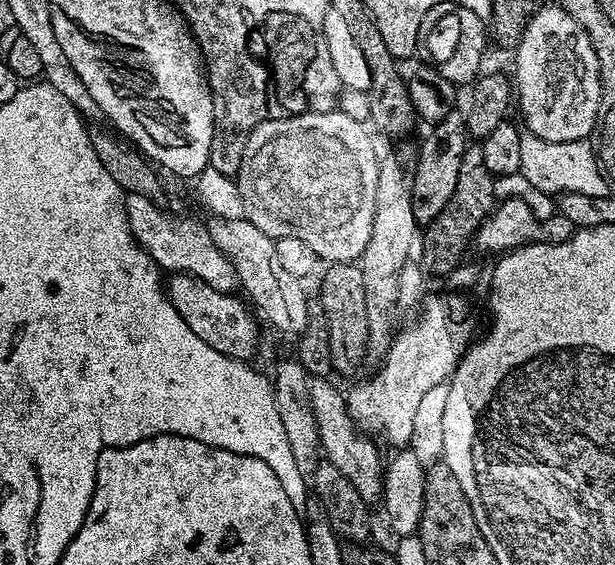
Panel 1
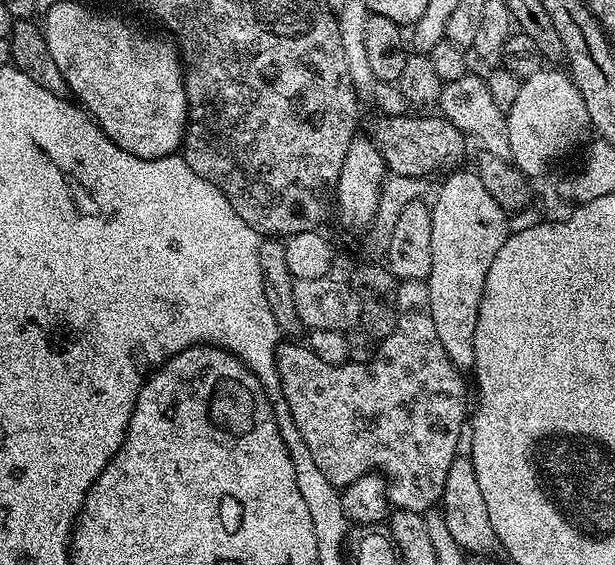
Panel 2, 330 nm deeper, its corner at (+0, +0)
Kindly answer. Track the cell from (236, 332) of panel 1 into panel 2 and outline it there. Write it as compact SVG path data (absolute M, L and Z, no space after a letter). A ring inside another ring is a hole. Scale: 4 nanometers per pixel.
M401 280L401 281L399 281L399 283L397 283L397 285L396 285L396 329L394 329L394 331L392 331L392 333L390 333L390 334L389 334L389 335L388 335L388 336L386 336L386 337L383 337L383 339L381 339L381 340L380 340L380 341L379 341L379 344L378 344L378 347L377 347L377 350L376 350L376 356L375 356L375 358L373 358L373 359L372 359L372 360L371 360L371 361L370 361L370 362L366 362L366 363L365 363L365 364L353 364L353 363L351 363L351 362L349 362L349 363L347 363L347 364L331 364L331 363L330 363L330 362L322 362L322 358L318 358L318 354L314 354L314 353L313 353L313 352L312 352L312 349L311 349L311 348L309 348L309 347L307 347L307 346L305 346L305 345L304 345L304 344L303 344L303 343L300 343L300 342L284 342L284 343L281 343L281 345L280 345L280 347L279 347L279 348L277 348L277 349L276 349L276 365L277 365L277 366L278 366L278 378L279 378L279 379L280 379L280 385L281 385L281 386L282 386L282 394L283 394L283 395L284 395L284 398L283 398L283 401L282 401L282 403L283 403L283 404L285 404L285 405L286 405L286 406L290 406L290 414L294 414L294 426L298 426L298 430L299 430L299 432L300 432L300 433L301 433L301 434L302 434L302 442L306 442L306 446L307 446L307 447L308 447L308 448L309 448L309 450L310 450L310 454L311 454L311 456L313 456L313 457L314 457L314 463L315 463L315 464L316 464L316 465L317 465L317 466L318 466L318 470L322 470L322 474L326 474L326 478L327 478L327 479L328 479L328 481L330 481L330 483L332 483L332 485L333 485L333 486L335 486L335 488L336 488L336 489L337 489L337 490L342 490L342 489L343 489L343 488L344 488L344 487L346 487L346 485L348 485L348 484L349 484L349 483L350 483L350 482L354 482L354 481L355 481L355 480L357 480L357 479L358 479L358 478L362 478L362 477L363 477L363 476L365 476L365 475L366 475L366 474L367 474L367 473L368 473L368 472L371 472L371 471L373 471L373 470L375 470L375 471L377 471L377 472L379 472L379 473L380 473L380 475L381 475L381 476L383 476L383 477L384 477L384 480L385 480L385 482L387 482L387 483L388 483L388 503L389 503L389 505L391 505L391 507L392 507L392 508L393 508L393 509L396 509L396 510L399 510L399 511L401 511L401 512L419 512L419 513L421 513L421 514L424 514L424 513L427 513L427 512L428 512L428 511L429 511L429 510L432 510L432 509L428 509L428 510L427 510L427 508L432 508L432 507L434 507L434 506L435 506L435 504L436 504L436 507L437 507L437 505L439 505L439 504L440 504L440 503L441 503L441 500L442 500L442 497L443 497L443 494L444 494L444 487L445 487L445 486L446 486L446 474L450 474L450 466L451 466L451 465L452 465L452 464L453 464L453 463L454 463L454 461L456 461L456 457L457 457L457 455L458 455L458 453L459 453L459 452L460 452L460 451L461 451L461 448L462 448L462 445L461 445L461 443L460 443L460 436L461 436L461 435L462 435L462 434L463 434L463 433L464 433L464 432L465 432L465 431L466 431L466 412L465 412L465 416L464 416L464 380L463 380L463 378L462 378L462 377L460 377L460 376L463 376L463 375L462 375L462 372L461 372L461 369L459 369L459 368L457 368L457 366L456 366L456 363L454 363L454 361L452 361L452 360L451 360L451 358L449 358L449 357L448 357L448 355L447 355L447 354L446 354L446 350L442 350L442 341L440 341L440 340L439 340L439 339L438 339L438 330L437 330L437 329L436 329L436 328L435 328L435 326L434 326L434 318L433 318L433 317L432 317L432 315L431 315L431 314L430 314L430 290L429 290L429 289L428 289L428 286L427 286L427 283L425 283L425 281L423 281L423 280Z

